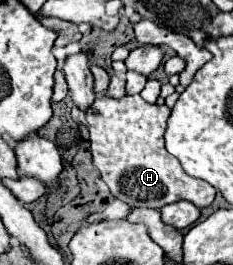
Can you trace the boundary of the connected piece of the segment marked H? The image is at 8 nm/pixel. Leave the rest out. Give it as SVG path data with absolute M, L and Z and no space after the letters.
M105 93L99 95L87 111L93 165L109 191L131 207L161 209L173 201L185 199L203 209L213 203L215 189L209 183L187 175L179 159L165 149L163 133L169 115L171 109L167 105L151 105L143 101L141 95L127 95L121 99L113 99Z

